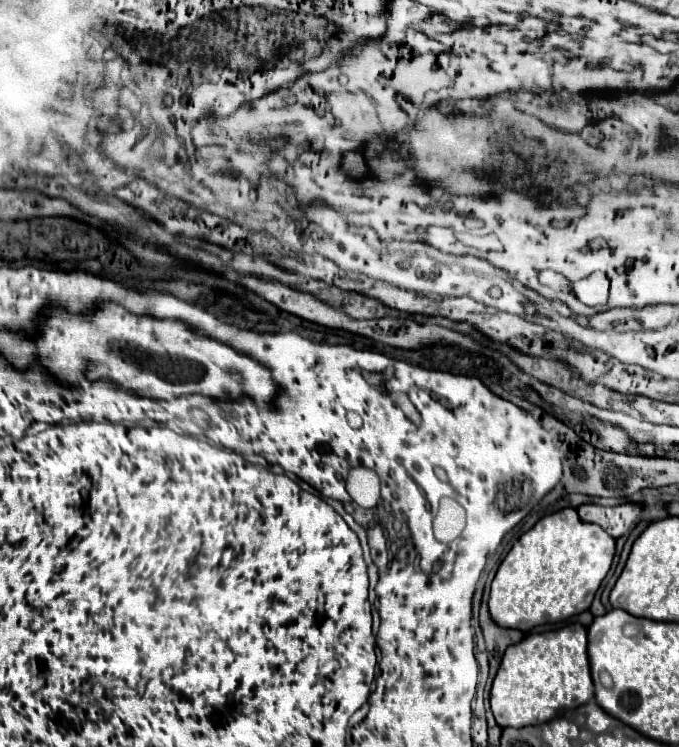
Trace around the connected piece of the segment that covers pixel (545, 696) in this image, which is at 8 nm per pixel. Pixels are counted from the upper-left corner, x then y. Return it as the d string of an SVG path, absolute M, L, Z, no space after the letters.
M569 623L559 631L525 635L503 655L501 667L491 687L491 711L499 727L527 727L551 721L561 709L581 707L593 697L593 681L587 657L587 629L581 623Z

